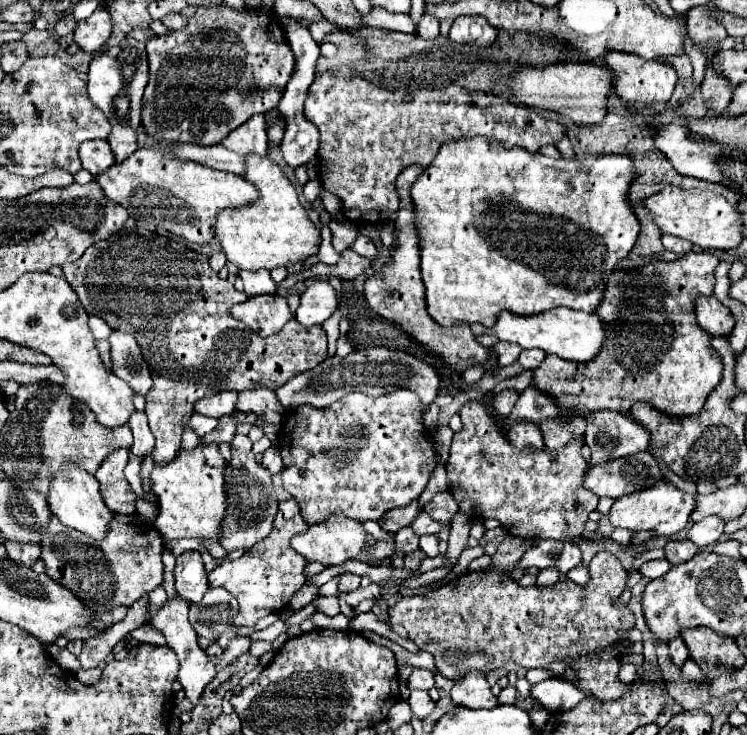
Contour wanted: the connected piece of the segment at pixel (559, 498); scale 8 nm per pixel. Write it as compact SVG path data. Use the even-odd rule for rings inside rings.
M466 402L460 410L462 430L454 434L446 464L450 492L460 512L468 516L496 518L514 536L540 536L574 542L586 530L588 514L596 510L598 496L582 486L586 460L580 450L584 438L574 438L560 452L518 450L496 426L482 402Z

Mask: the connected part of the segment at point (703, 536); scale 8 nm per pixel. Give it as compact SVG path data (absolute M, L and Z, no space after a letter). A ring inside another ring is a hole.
M704 518L696 524L692 524L692 528L688 530L688 538L700 546L700 548L706 548L710 544L716 544L720 540L724 532L724 522L720 518Z

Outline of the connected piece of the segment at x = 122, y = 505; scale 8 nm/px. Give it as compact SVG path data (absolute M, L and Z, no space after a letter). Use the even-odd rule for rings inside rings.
M114 450L106 462L96 470L96 480L100 482L100 494L106 506L118 514L134 514L136 512L136 494L132 492L124 468L128 464L128 450Z

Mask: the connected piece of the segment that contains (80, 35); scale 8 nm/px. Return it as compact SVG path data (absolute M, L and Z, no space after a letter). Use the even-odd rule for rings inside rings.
M96 8L90 18L80 20L74 30L74 42L88 52L98 52L110 36L110 14L106 8Z

